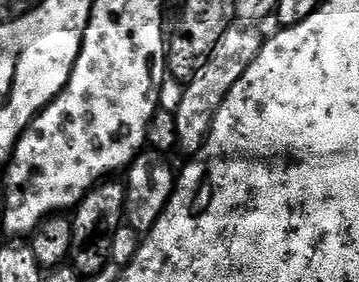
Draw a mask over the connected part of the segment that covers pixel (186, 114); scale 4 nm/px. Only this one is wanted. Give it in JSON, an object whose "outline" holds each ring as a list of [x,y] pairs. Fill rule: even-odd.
{"outline":[[[233,24],[225,32],[224,38],[217,43],[216,50],[204,62],[204,66],[183,88],[182,97],[178,100],[178,109],[174,112],[174,128],[178,131],[178,148],[192,158],[204,146],[204,142],[210,133],[210,127],[214,125],[214,116],[220,110],[220,106],[228,98],[228,90],[244,78],[244,70],[256,62],[262,49],[263,39],[256,30],[244,24]]]}

